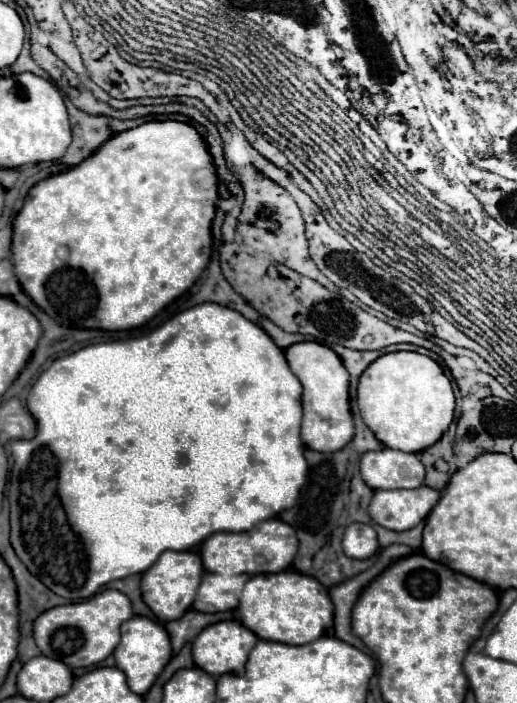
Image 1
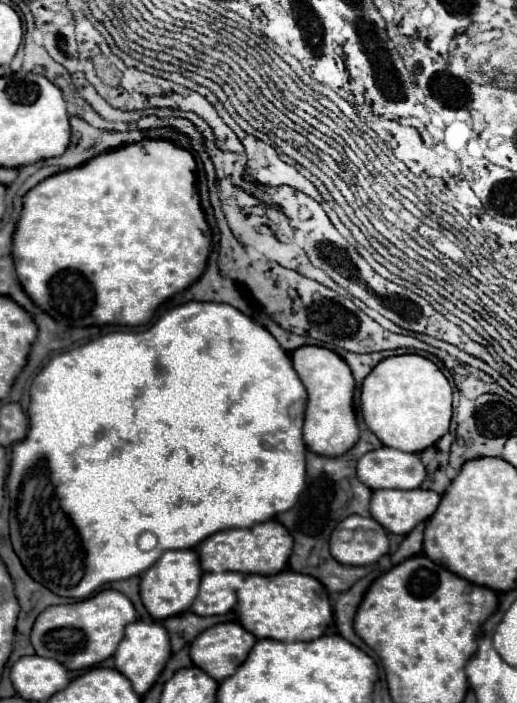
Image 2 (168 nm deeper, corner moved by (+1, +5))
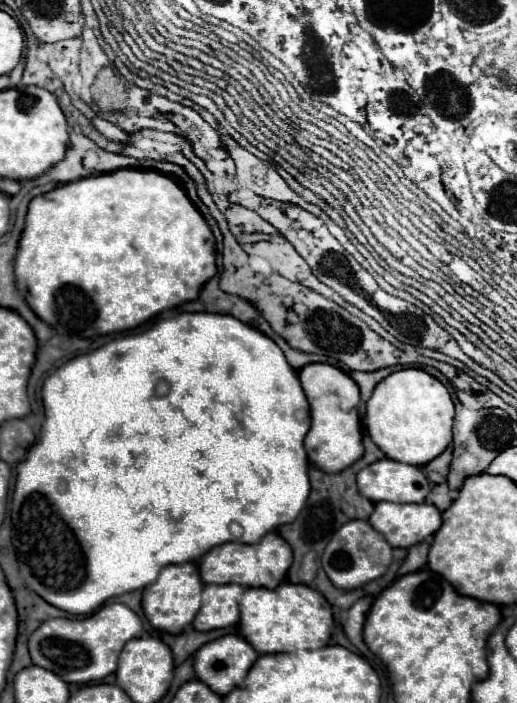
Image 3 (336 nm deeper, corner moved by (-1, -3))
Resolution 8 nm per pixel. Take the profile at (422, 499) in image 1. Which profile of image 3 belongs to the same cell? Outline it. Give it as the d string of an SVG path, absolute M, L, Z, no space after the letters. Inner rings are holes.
M377 502L369 518L371 526L381 532L391 546L407 548L433 536L441 526L441 512L437 506Z

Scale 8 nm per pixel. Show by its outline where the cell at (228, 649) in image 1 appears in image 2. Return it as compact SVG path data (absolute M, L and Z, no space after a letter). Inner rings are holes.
M223 622L223 624L207 628L205 632L201 632L195 638L195 642L191 644L191 660L203 672L211 674L211 678L221 682L221 680L229 678L231 674L235 674L235 670L243 664L243 660L251 652L253 644L255 644L255 636L247 634L247 630L243 630L243 626L239 626L237 622Z

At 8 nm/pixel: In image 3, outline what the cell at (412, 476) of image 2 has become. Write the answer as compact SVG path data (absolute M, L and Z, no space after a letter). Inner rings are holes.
M381 458L357 474L357 486L371 502L423 502L429 480L419 466Z

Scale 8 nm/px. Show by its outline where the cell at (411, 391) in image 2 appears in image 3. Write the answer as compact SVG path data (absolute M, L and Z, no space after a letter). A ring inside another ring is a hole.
M403 368L383 378L367 400L367 430L387 458L425 466L451 444L453 400L449 390L419 368Z

